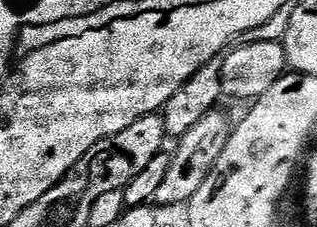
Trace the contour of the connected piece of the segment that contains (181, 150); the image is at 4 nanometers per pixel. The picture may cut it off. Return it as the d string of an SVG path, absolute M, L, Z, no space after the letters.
M216 108L201 116L201 120L197 120L197 124L193 124L193 128L189 128L189 132L178 139L176 146L179 147L176 148L175 155L170 155L165 180L161 180L153 199L156 207L188 203L196 194L197 188L208 185L207 177L210 174L212 177L213 171L218 167L219 157L221 152L225 152L225 144L229 144L229 136L233 136L235 124L234 117L230 118L223 108Z

